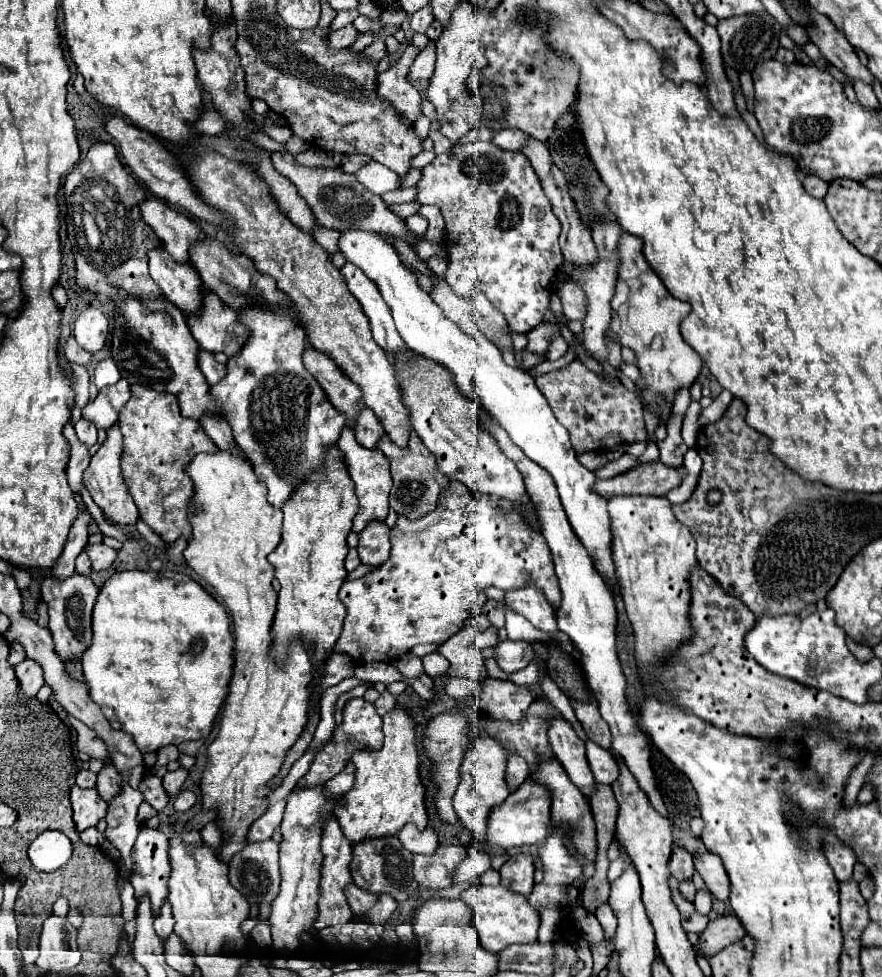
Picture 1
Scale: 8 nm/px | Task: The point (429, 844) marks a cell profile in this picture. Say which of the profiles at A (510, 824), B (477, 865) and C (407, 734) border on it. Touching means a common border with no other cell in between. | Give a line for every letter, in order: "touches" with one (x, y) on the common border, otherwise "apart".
A: apart
B: apart
C: touches (414, 825)

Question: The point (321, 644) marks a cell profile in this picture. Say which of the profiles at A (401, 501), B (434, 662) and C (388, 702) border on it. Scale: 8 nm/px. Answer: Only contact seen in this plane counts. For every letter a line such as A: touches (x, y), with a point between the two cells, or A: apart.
A: apart
B: apart
C: apart

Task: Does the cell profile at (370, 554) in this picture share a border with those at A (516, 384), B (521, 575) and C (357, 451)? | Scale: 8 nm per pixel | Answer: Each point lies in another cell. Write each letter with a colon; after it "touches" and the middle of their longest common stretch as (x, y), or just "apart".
A: apart
B: touches (390, 550)
C: touches (371, 522)

